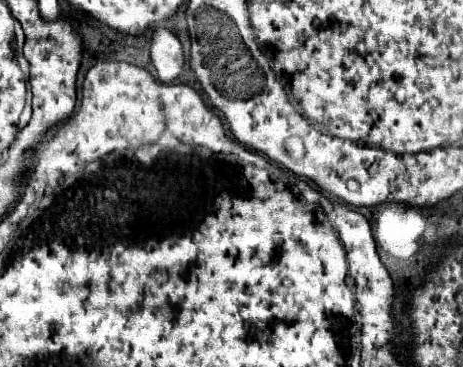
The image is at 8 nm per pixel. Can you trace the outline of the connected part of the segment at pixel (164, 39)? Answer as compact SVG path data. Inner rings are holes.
M156 27L152 31L150 59L152 59L152 65L156 67L158 79L162 83L168 83L182 73L182 67L184 67L182 43L170 29Z

